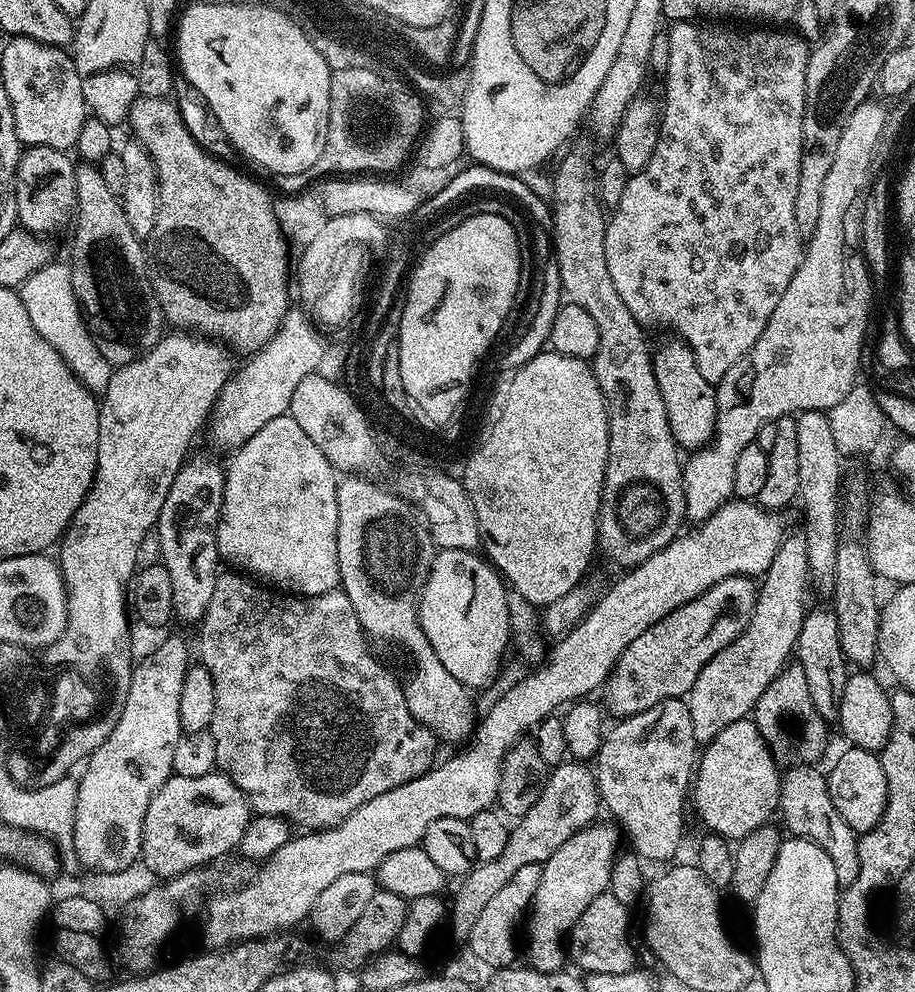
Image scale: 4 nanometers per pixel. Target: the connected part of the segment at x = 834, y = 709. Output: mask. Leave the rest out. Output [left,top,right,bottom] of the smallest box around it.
[794,606,850,722]

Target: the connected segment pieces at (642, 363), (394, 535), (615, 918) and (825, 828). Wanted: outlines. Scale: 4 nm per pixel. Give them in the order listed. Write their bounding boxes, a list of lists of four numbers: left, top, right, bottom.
[[550,152,686,570],[336,474,478,746],[570,890,636,974],[779,766,858,886]]

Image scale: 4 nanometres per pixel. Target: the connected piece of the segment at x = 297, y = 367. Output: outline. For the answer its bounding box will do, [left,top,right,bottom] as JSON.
[206,310,324,450]

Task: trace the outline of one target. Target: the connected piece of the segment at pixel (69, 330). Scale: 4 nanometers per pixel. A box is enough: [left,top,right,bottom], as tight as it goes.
[18,262,114,394]

